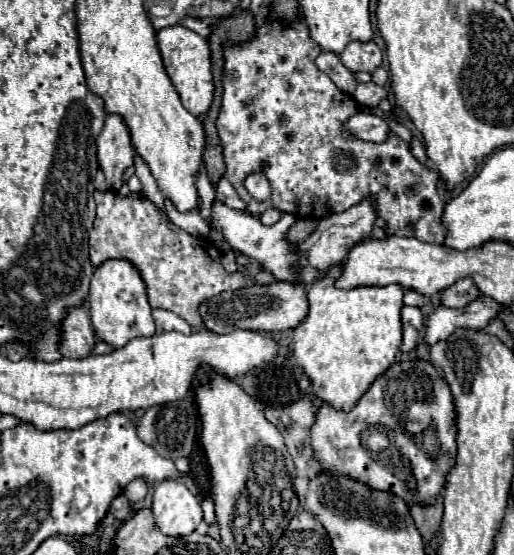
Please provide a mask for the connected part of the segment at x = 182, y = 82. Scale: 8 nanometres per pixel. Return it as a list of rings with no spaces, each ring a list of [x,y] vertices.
[[[180,24],[166,26],[166,28],[158,30],[156,40],[158,40],[162,60],[164,60],[164,68],[170,76],[172,84],[176,86],[176,92],[180,94],[184,108],[194,116],[202,116],[204,112],[208,112],[210,102],[212,102],[212,92],[214,92],[210,48],[208,48],[206,40],[202,36],[198,36],[196,32],[180,26]]]

